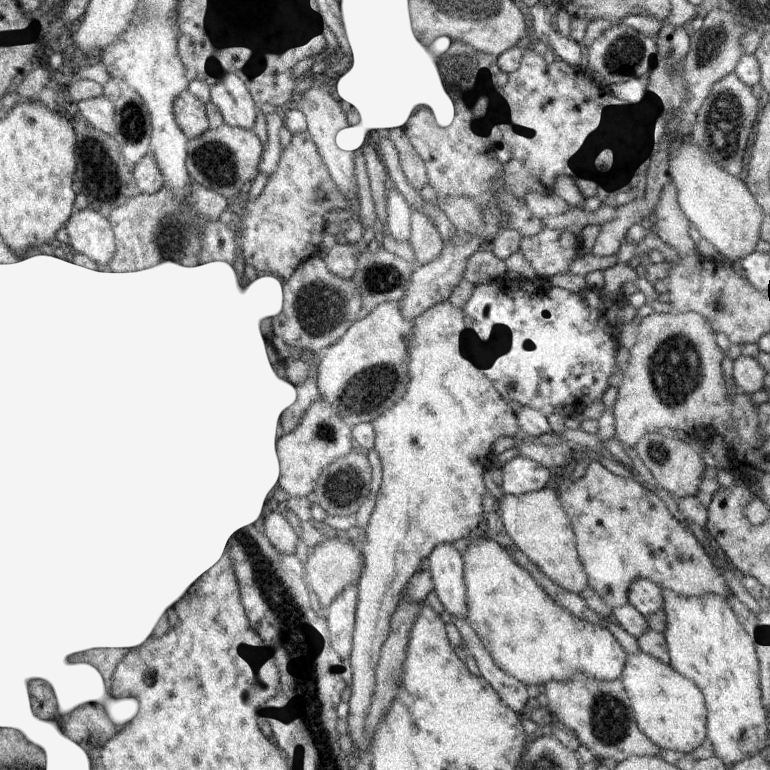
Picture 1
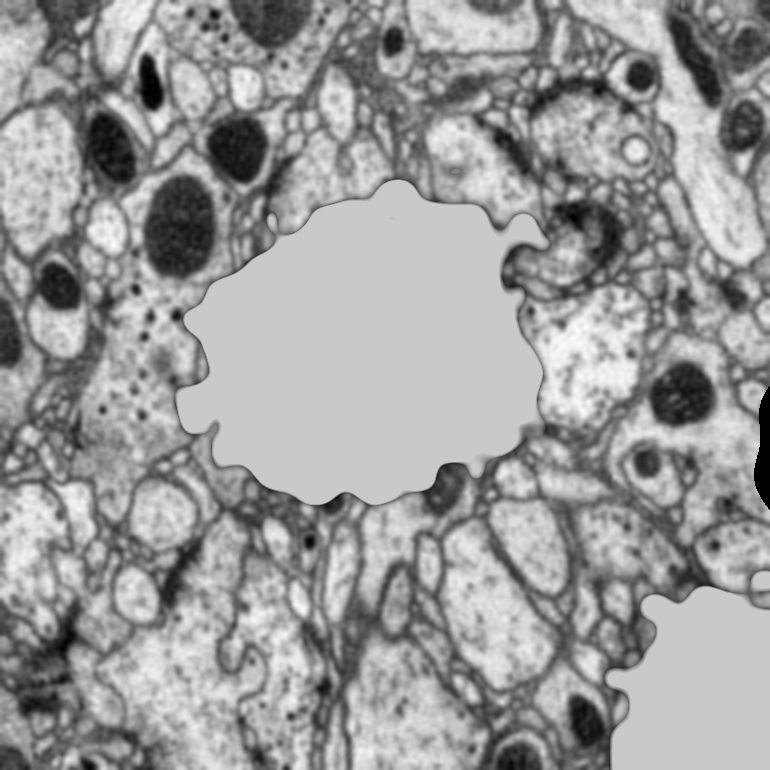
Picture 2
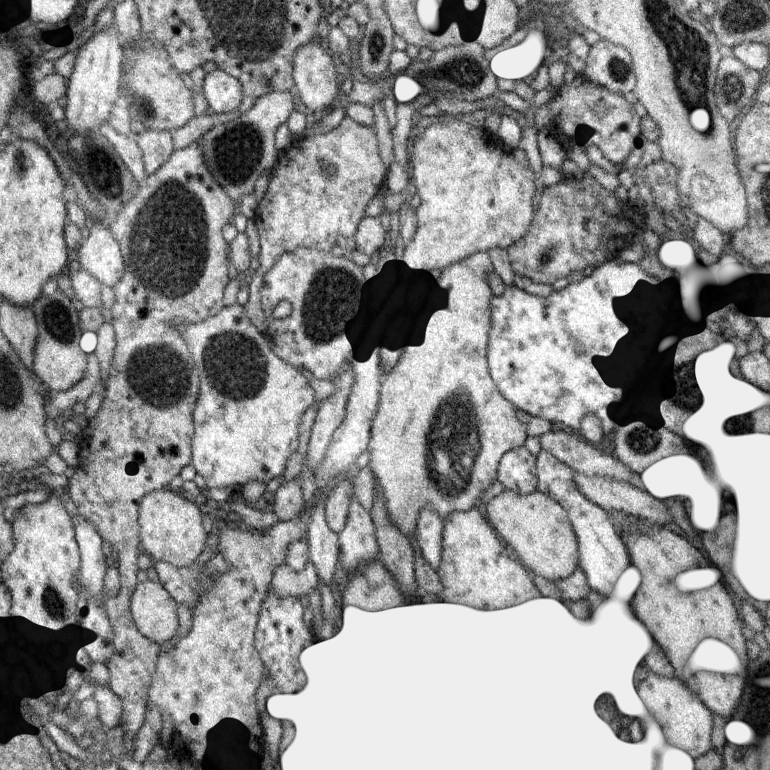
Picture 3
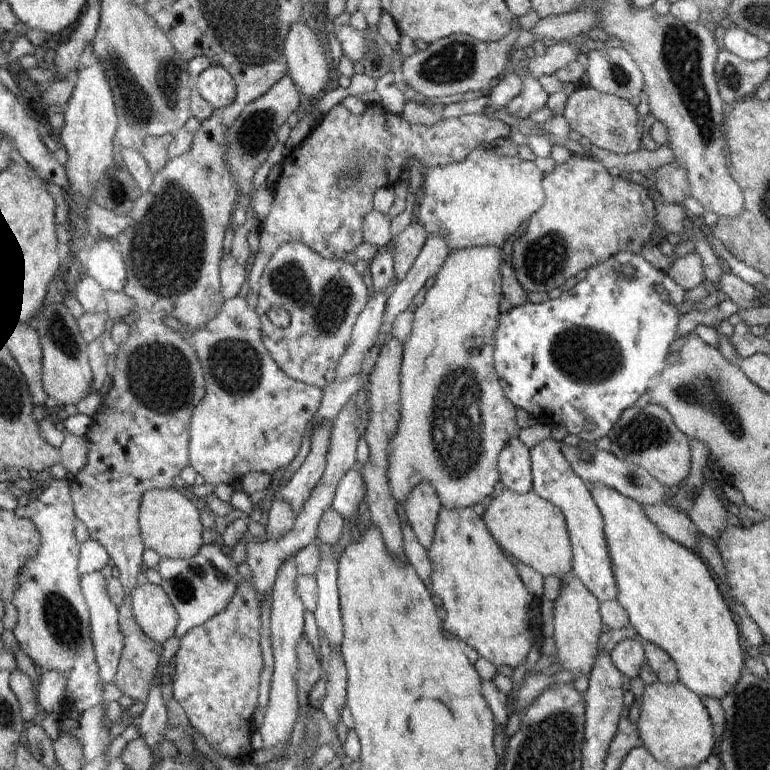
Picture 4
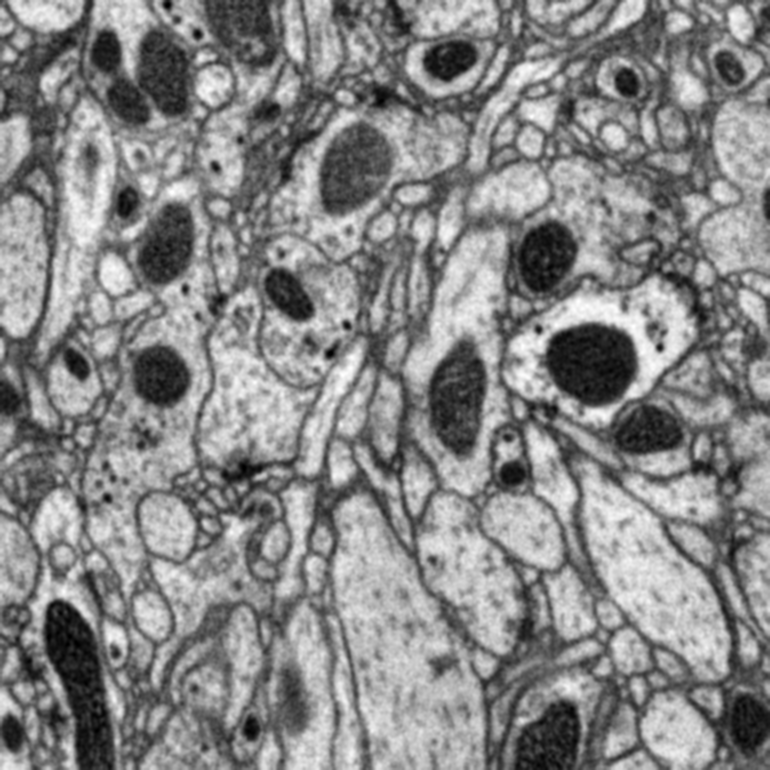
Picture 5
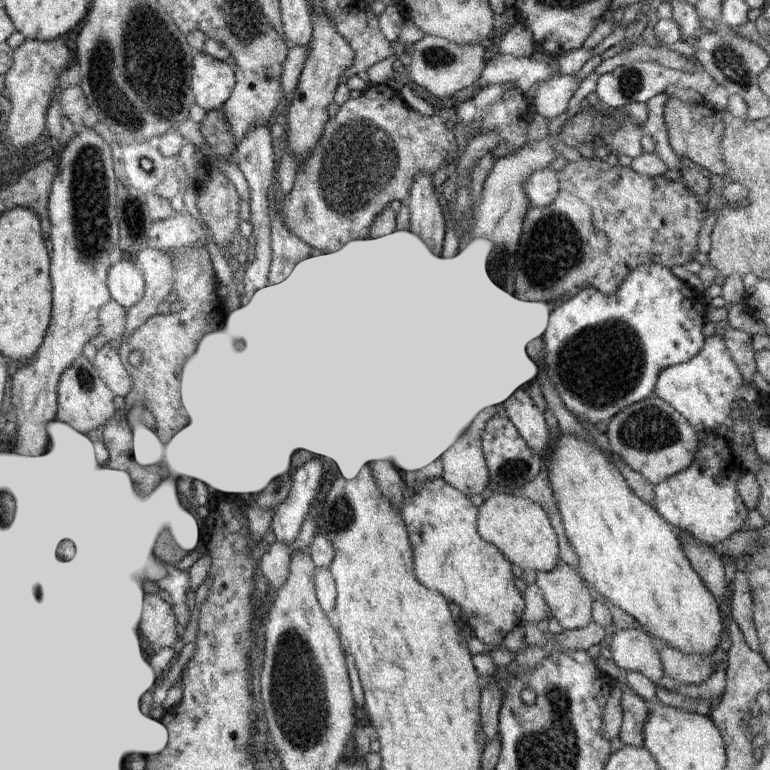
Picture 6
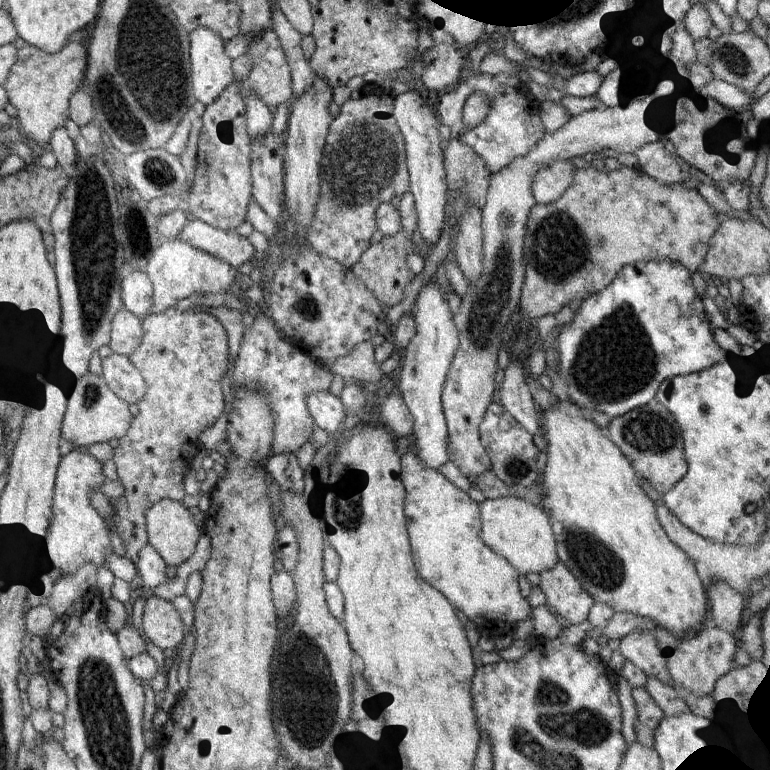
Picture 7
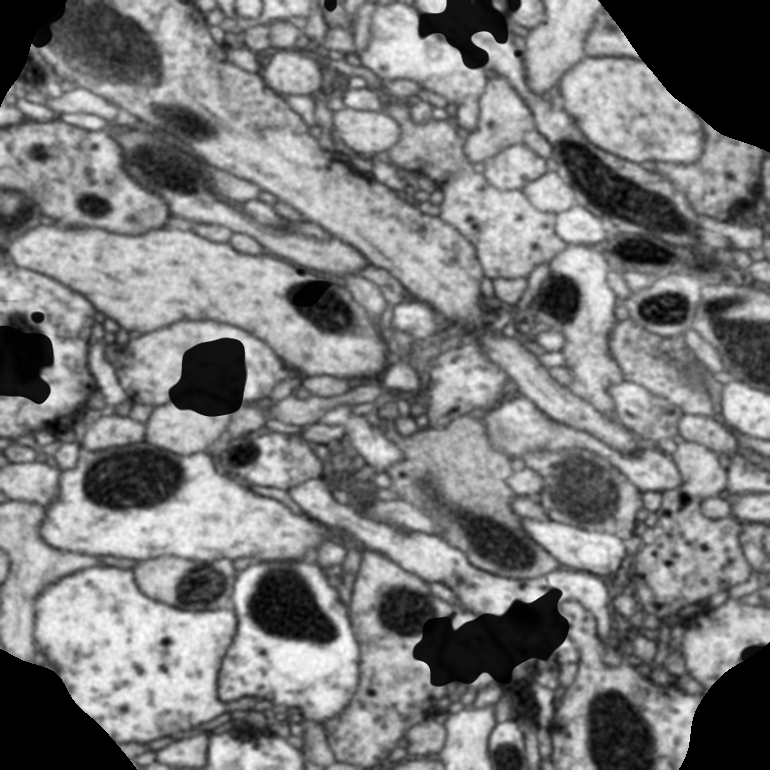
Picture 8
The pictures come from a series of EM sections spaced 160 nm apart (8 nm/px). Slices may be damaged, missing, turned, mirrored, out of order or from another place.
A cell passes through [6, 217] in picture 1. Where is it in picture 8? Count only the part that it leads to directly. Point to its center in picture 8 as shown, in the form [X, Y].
[635, 110]

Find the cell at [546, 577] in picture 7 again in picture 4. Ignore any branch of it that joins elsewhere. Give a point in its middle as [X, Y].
[577, 620]

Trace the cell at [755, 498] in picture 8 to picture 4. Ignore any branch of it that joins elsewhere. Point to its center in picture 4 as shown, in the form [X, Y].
[307, 65]

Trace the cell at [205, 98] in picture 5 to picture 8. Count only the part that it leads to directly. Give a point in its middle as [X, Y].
[761, 415]

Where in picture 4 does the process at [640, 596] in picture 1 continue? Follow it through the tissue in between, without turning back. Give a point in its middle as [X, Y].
[553, 479]

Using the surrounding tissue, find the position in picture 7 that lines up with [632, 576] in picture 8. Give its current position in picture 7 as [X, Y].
[420, 75]

